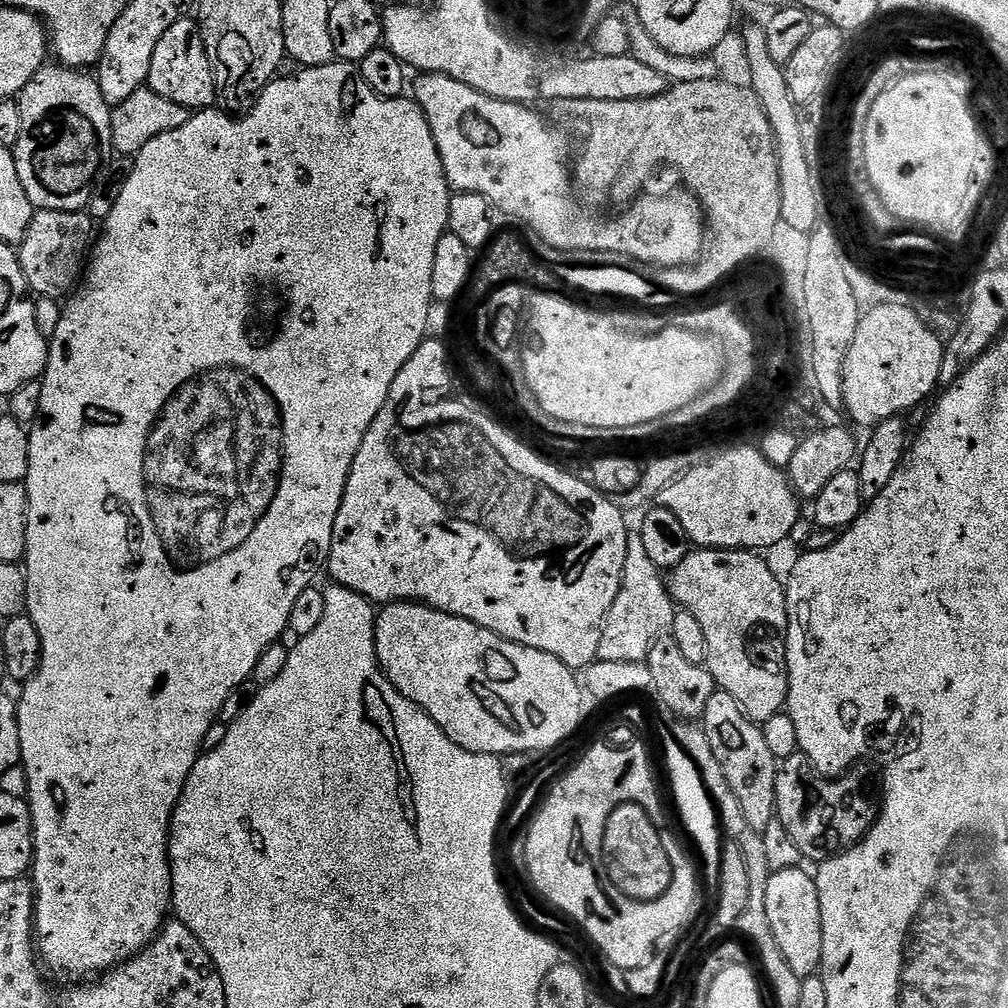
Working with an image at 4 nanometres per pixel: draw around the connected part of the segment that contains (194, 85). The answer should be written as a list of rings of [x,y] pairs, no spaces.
[[[185,18],[174,22],[166,34],[158,42],[158,50],[154,50],[154,62],[150,62],[150,74],[147,87],[154,89],[162,98],[170,98],[170,102],[178,102],[178,106],[189,110],[208,110],[217,103],[216,75],[212,72],[212,63],[200,34],[200,25],[195,19]]]

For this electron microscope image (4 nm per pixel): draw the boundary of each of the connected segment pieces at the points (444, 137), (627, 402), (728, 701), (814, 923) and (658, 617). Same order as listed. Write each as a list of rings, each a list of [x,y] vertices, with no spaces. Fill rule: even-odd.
[[[430,72],[417,75],[415,80],[416,93],[414,93],[414,99],[416,105],[424,111],[426,118],[430,122],[430,130],[434,134],[434,142],[438,146],[438,154],[442,158],[444,176],[447,178],[449,185],[451,185],[456,192],[482,194],[492,203],[493,209],[500,211],[501,208],[506,215],[513,216],[513,218],[521,225],[524,225],[527,221],[531,221],[532,224],[535,224],[536,229],[540,229],[540,232],[542,232],[549,241],[552,241],[552,244],[560,245],[561,248],[615,249],[615,252],[628,253],[628,255],[638,256],[643,260],[656,260],[656,263],[668,264],[687,260],[690,265],[693,265],[697,260],[701,259],[702,253],[706,248],[706,221],[702,215],[702,209],[694,196],[686,192],[674,196],[647,196],[647,194],[644,194],[636,198],[635,211],[629,212],[628,216],[624,216],[622,220],[618,220],[615,223],[601,223],[597,220],[582,220],[581,215],[577,213],[576,206],[573,204],[572,200],[569,200],[569,195],[566,194],[568,192],[568,183],[567,180],[565,180],[564,170],[565,146],[562,142],[561,135],[554,134],[553,131],[548,131],[548,128],[545,128],[544,124],[540,124],[540,120],[538,120],[536,116],[521,111],[514,102],[490,98],[486,94],[482,94],[478,90],[474,90],[470,86],[466,86],[462,82],[458,82],[449,76],[439,76],[436,72]]]
[[[563,295],[556,296],[536,296],[531,297],[530,307],[526,312],[526,324],[528,320],[528,341],[522,344],[522,359],[524,361],[524,378],[526,388],[533,392],[535,403],[546,410],[554,418],[562,422],[570,422],[578,426],[594,426],[595,428],[624,428],[638,426],[642,422],[650,422],[651,419],[662,418],[663,415],[671,414],[679,410],[688,402],[694,402],[703,394],[716,386],[722,376],[720,376],[720,360],[716,357],[716,348],[711,339],[706,335],[691,332],[690,329],[670,328],[666,330],[666,338],[651,336],[645,340],[631,340],[624,332],[615,332],[612,329],[613,320],[604,319],[604,316],[587,316],[581,314],[576,308],[570,308],[563,302]]]
[[[719,690],[706,702],[702,727],[706,738],[710,738],[710,747],[714,749],[714,758],[718,758],[718,766],[722,766],[726,774],[726,782],[730,782],[730,790],[734,790],[734,798],[738,798],[738,806],[742,806],[742,814],[746,814],[746,822],[750,822],[754,831],[763,834],[766,826],[776,819],[778,767],[774,754],[770,754],[770,749],[766,747],[763,727],[754,723],[740,709],[740,704],[730,698],[730,694]]]
[[[803,867],[790,870],[778,870],[769,875],[766,882],[766,913],[773,931],[774,942],[778,942],[778,950],[782,950],[782,958],[786,958],[790,970],[799,976],[815,976],[820,971],[822,962],[822,910],[818,902],[818,890],[811,871],[804,872]]]
[[[639,530],[629,531],[626,542],[626,566],[622,570],[622,582],[610,614],[602,626],[602,642],[598,642],[597,660],[602,662],[645,663],[650,654],[650,646],[671,629],[678,608],[662,569],[650,562],[650,553],[642,542]]]

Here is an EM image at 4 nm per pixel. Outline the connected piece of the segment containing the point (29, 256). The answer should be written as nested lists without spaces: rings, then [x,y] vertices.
[[[40,210],[33,215],[26,238],[18,245],[18,255],[22,274],[37,297],[63,301],[81,283],[94,244],[92,227],[94,221],[84,210]]]

